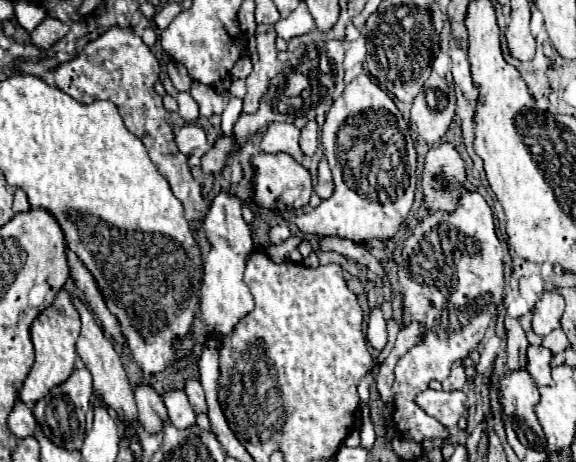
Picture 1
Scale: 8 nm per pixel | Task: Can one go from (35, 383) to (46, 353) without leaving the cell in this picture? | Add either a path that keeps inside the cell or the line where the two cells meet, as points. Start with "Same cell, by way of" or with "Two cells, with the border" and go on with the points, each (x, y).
Same cell, by way of (46, 369)

